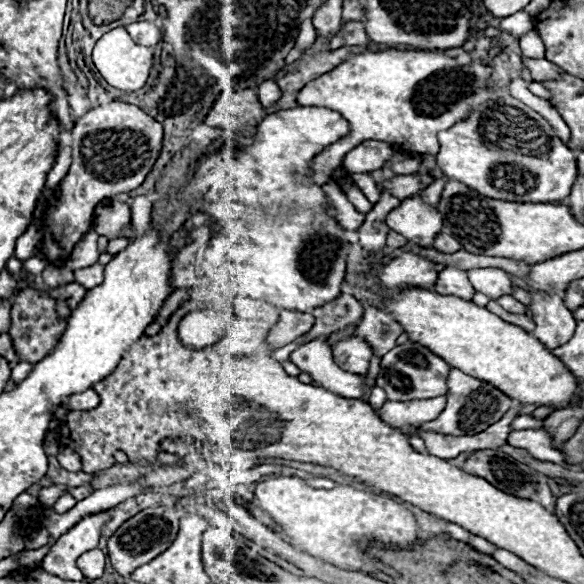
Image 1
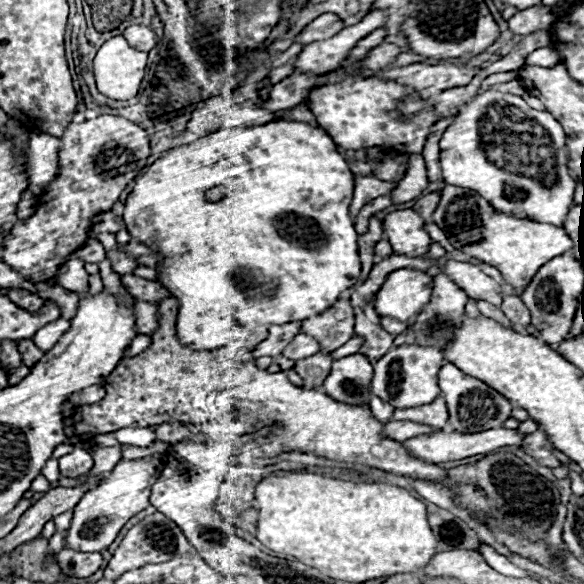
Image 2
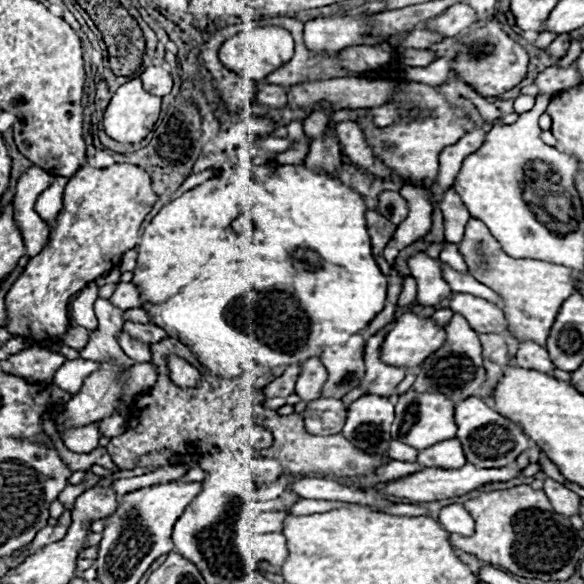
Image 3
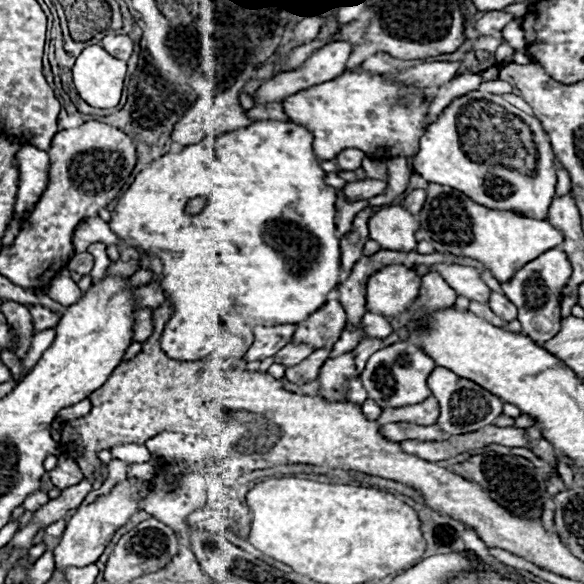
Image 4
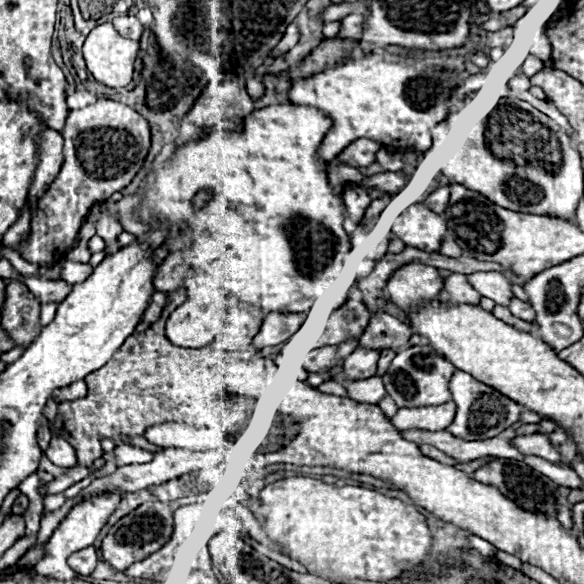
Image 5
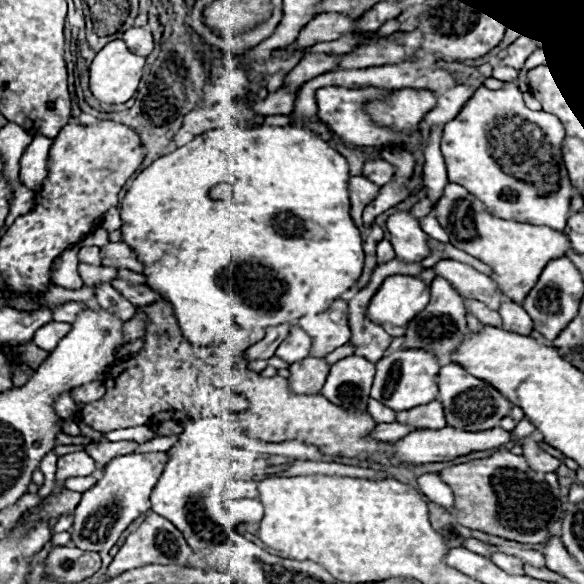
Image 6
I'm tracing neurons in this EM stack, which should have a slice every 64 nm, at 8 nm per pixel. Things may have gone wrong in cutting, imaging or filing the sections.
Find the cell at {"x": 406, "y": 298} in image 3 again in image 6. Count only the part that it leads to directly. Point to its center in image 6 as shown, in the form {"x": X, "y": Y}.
{"x": 386, "y": 252}

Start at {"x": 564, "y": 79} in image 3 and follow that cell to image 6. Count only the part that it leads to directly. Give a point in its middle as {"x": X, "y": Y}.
{"x": 524, "y": 47}

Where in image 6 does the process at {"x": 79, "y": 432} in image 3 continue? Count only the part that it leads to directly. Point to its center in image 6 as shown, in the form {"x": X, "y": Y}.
{"x": 65, "y": 407}

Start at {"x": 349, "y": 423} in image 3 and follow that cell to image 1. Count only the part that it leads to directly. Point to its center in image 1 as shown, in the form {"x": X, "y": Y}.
{"x": 353, "y": 354}

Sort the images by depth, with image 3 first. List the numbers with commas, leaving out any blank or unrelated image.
3, 6, 2, 4, 5, 1

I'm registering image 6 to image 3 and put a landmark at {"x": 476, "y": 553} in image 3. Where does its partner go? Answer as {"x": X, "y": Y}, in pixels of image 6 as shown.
{"x": 455, "y": 517}

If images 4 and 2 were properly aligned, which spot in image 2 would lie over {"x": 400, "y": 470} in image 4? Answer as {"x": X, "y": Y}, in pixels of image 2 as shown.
{"x": 408, "y": 468}

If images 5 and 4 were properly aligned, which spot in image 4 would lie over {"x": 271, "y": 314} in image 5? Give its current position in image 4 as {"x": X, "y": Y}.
{"x": 264, "y": 324}

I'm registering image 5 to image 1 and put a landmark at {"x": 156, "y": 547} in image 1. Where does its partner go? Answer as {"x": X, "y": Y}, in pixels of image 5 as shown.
{"x": 149, "y": 543}

